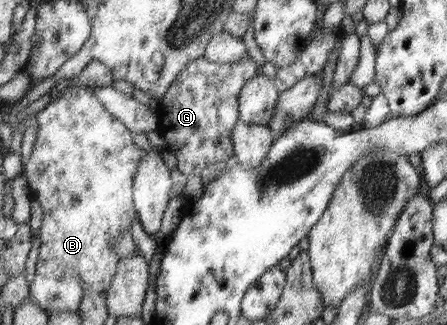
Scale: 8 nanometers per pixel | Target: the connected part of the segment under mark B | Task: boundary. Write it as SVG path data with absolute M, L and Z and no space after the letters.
M71 85L53 101L35 114L38 121L37 138L28 163L23 165L30 200L38 201L42 209L40 225L40 253L35 273L44 277L63 277L67 267L81 274L84 295L89 289L103 289L104 294L113 283L113 277L120 267L120 255L111 248L111 241L123 232L131 230L137 213L132 203L132 181L144 151L134 143L130 129L106 110L88 86Z

